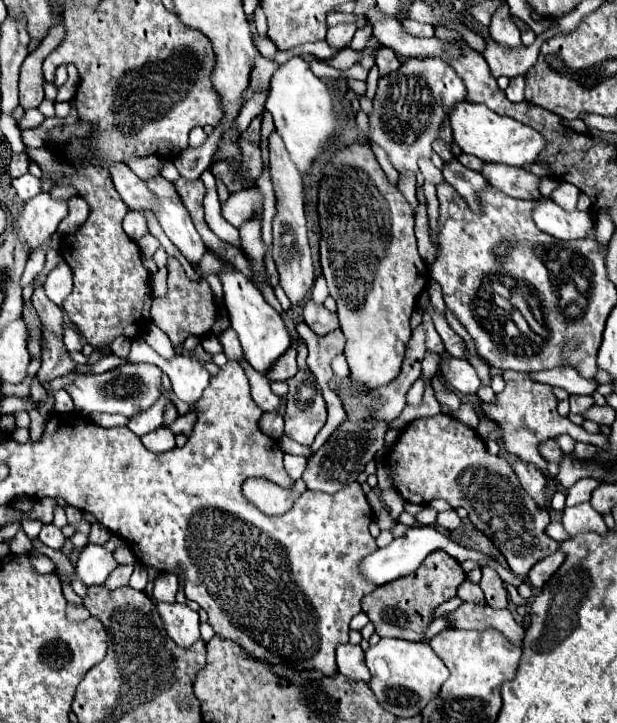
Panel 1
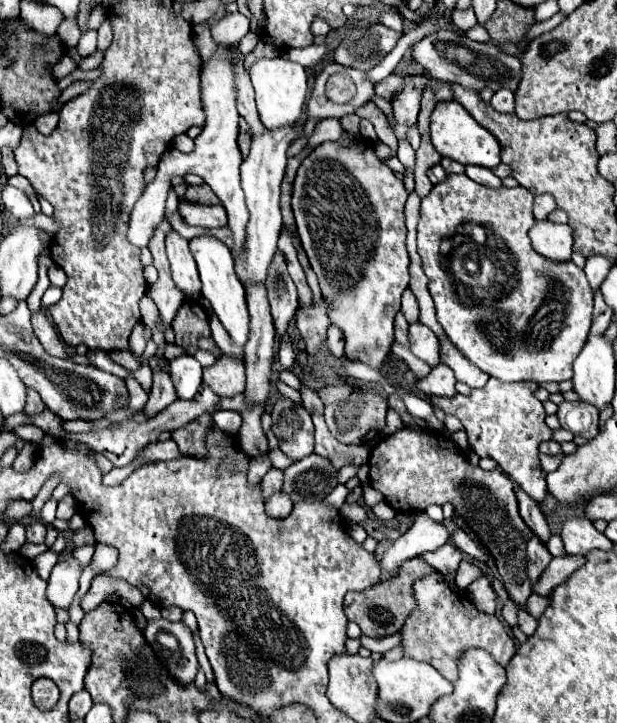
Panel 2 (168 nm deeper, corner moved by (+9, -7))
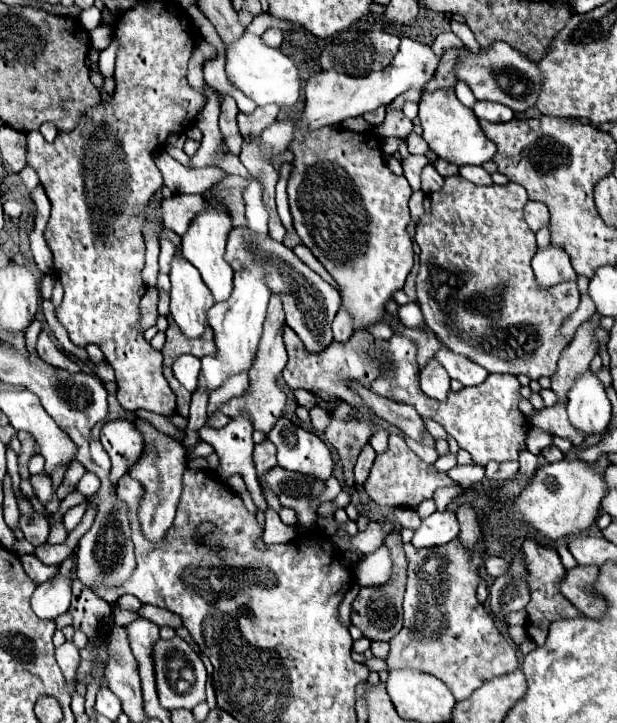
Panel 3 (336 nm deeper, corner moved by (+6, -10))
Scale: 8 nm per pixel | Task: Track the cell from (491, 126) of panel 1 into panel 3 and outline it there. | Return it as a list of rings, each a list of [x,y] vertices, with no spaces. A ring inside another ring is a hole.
[[[437,90],[433,94],[423,92],[419,102],[419,120],[423,126],[423,138],[429,148],[443,160],[465,166],[465,164],[483,164],[491,160],[497,152],[495,144],[481,132],[479,120],[471,108],[465,108],[453,90]]]

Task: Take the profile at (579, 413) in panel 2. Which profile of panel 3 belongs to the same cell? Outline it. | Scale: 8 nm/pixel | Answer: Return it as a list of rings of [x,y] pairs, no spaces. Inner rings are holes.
[[[557,404],[557,406],[553,406],[553,408],[545,408],[545,410],[535,412],[531,424],[533,424],[533,426],[539,426],[541,430],[547,430],[547,432],[553,434],[553,436],[567,438],[567,440],[571,440],[575,446],[583,446],[583,444],[585,444],[585,434],[583,434],[581,430],[577,430],[577,428],[569,422],[567,406],[565,406],[565,404]]]

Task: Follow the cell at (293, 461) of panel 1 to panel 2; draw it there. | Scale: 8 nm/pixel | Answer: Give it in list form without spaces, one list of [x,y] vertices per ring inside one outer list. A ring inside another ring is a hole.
[[[270,469],[262,479],[262,497],[264,497],[264,501],[270,495],[278,493],[280,487],[282,487],[282,471],[280,469]]]

